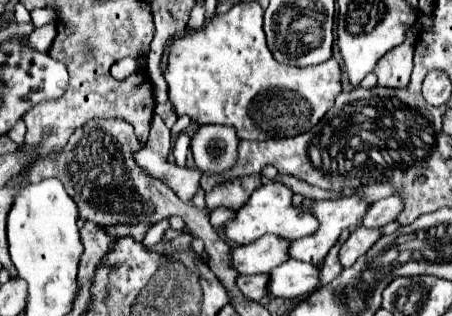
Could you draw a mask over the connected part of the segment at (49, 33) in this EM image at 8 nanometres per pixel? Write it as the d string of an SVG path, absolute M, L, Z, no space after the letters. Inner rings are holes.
M45 24L45 26L41 26L41 28L35 28L35 30L25 38L25 44L27 44L31 50L47 52L49 46L53 44L53 38L55 38L55 24Z

